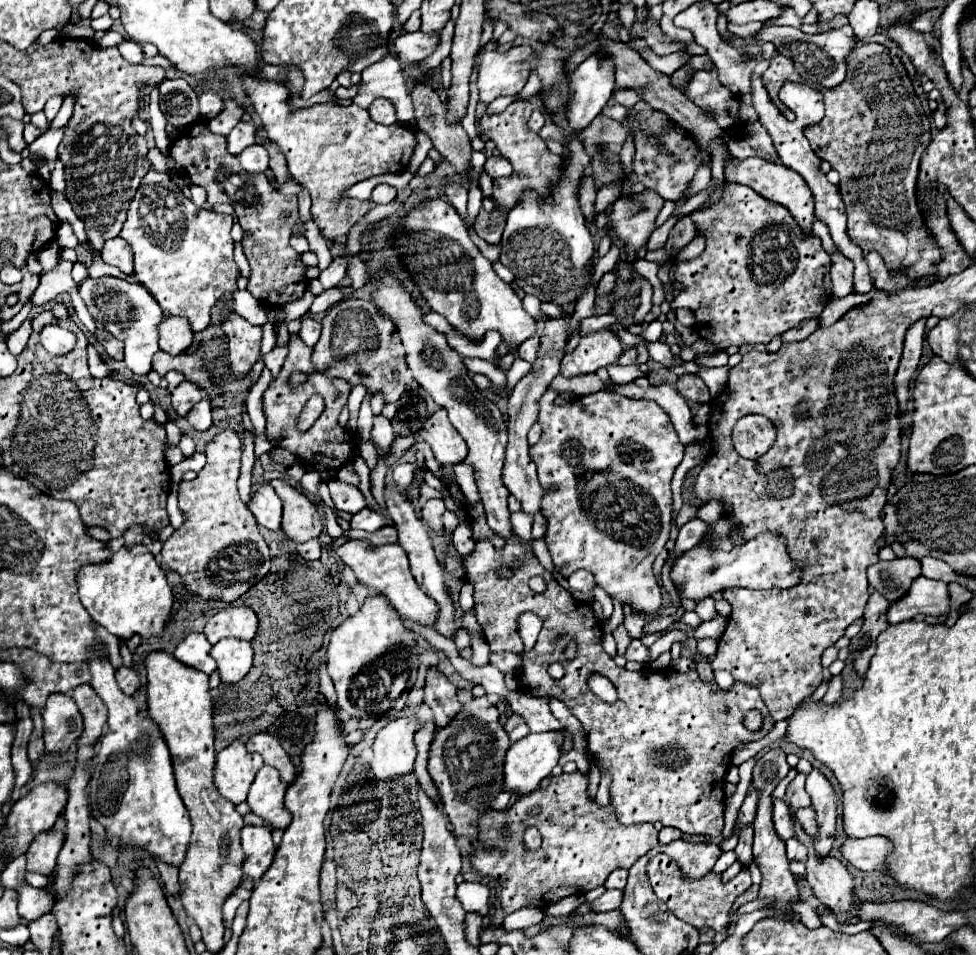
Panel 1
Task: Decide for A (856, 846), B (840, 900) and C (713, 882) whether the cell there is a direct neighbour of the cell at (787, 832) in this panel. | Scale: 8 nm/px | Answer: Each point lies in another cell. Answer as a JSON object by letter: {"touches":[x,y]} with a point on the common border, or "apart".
{"A":"apart","B":{"touches":[791,824]},"C":"apart"}

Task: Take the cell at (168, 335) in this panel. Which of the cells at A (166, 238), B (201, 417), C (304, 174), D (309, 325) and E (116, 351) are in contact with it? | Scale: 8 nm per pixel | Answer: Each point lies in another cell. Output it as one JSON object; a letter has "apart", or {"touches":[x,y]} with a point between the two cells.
{"A":{"touches":[187,320]},"B":"apart","C":"apart","D":"apart","E":"apart"}

